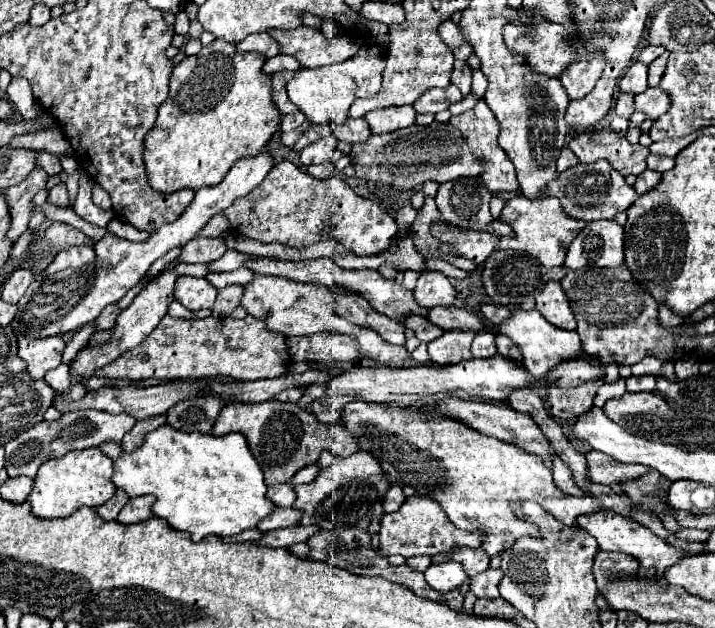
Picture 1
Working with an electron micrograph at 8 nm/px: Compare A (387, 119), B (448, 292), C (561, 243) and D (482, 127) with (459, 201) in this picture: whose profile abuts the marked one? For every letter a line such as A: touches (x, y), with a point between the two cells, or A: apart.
A: apart
B: apart
C: touches (510, 226)
D: touches (484, 186)

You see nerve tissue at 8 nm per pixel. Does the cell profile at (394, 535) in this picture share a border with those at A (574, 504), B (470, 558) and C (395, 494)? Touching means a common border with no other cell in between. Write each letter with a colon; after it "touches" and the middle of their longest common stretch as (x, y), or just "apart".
A: touches (448, 517)
B: touches (463, 547)
C: touches (398, 509)

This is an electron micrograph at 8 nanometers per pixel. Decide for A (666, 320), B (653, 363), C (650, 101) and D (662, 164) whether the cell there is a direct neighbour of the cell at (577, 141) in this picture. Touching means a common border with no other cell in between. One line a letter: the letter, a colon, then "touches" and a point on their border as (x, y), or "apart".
A: apart
B: apart
C: apart
D: touches (646, 159)

